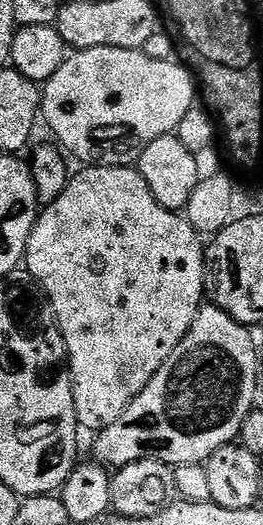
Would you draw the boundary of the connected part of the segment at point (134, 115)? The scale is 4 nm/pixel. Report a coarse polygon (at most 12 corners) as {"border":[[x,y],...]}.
{"border":[[141,49],[70,54],[43,84],[52,138],[134,166],[195,106],[190,68]]}

